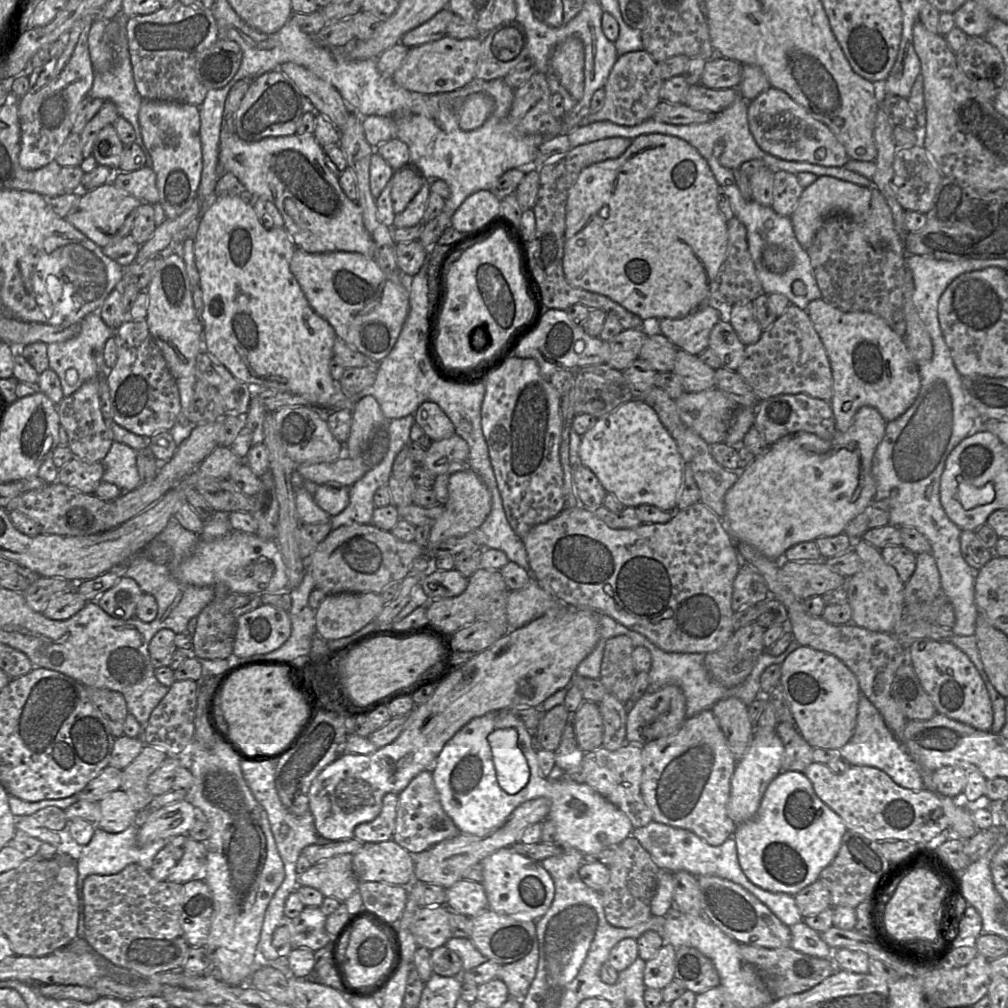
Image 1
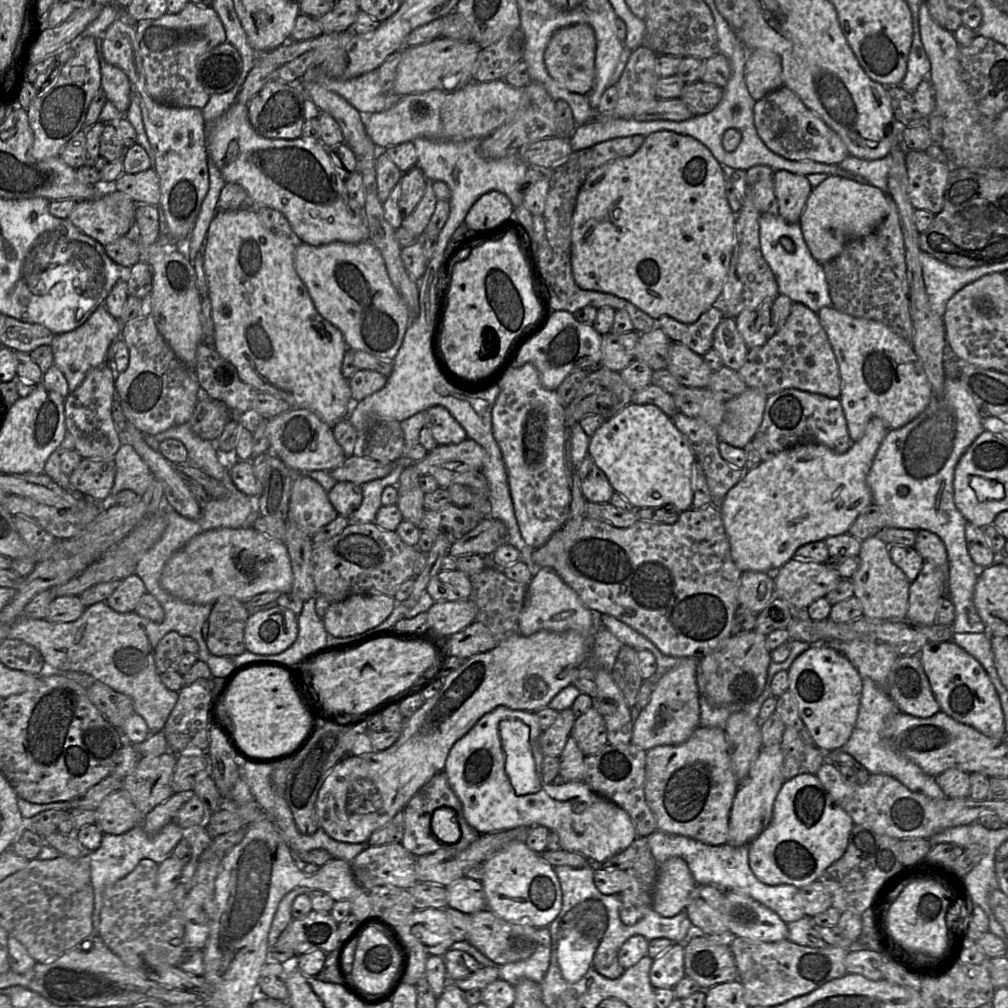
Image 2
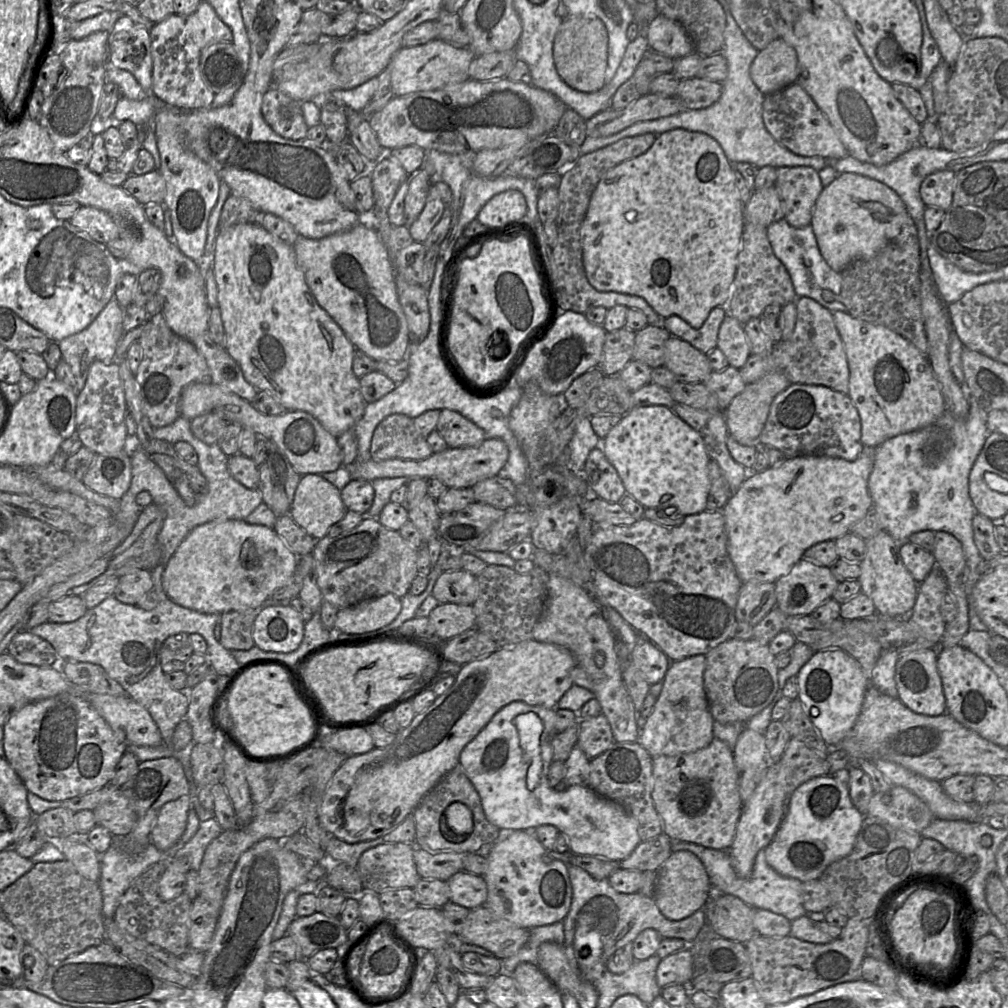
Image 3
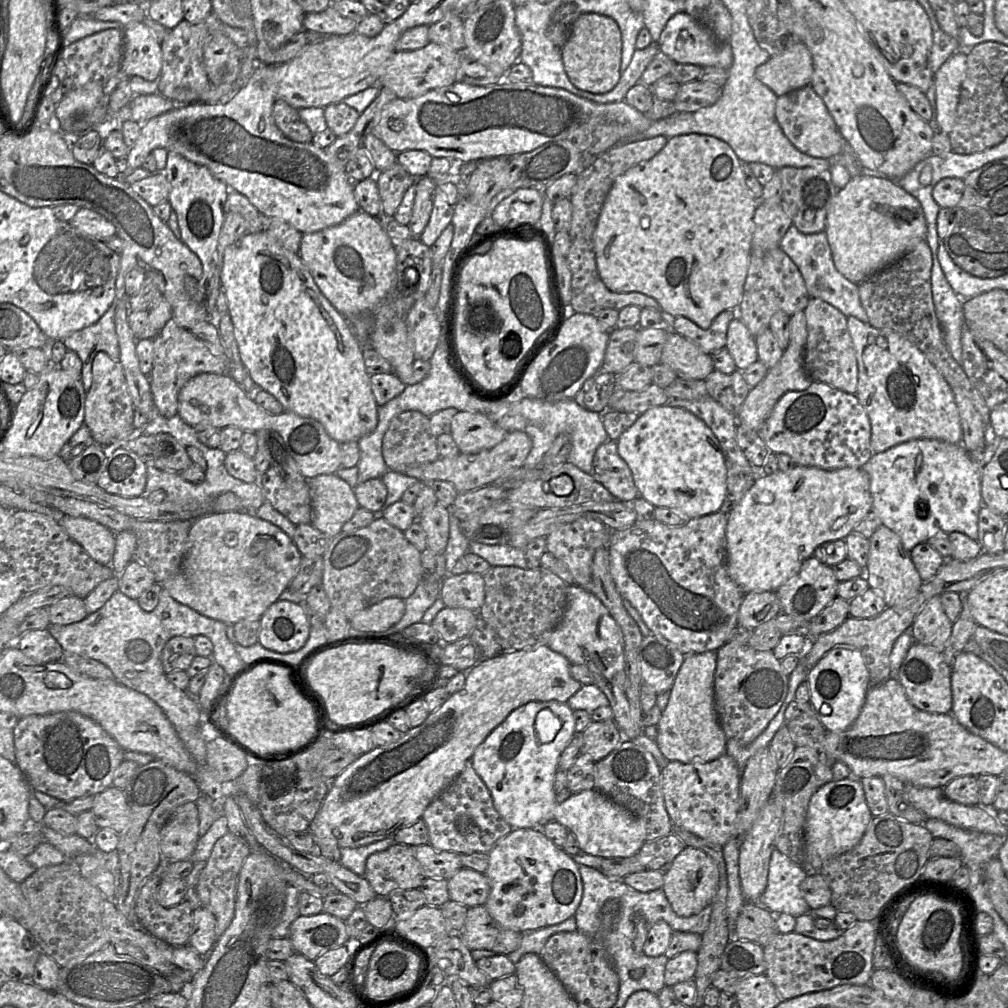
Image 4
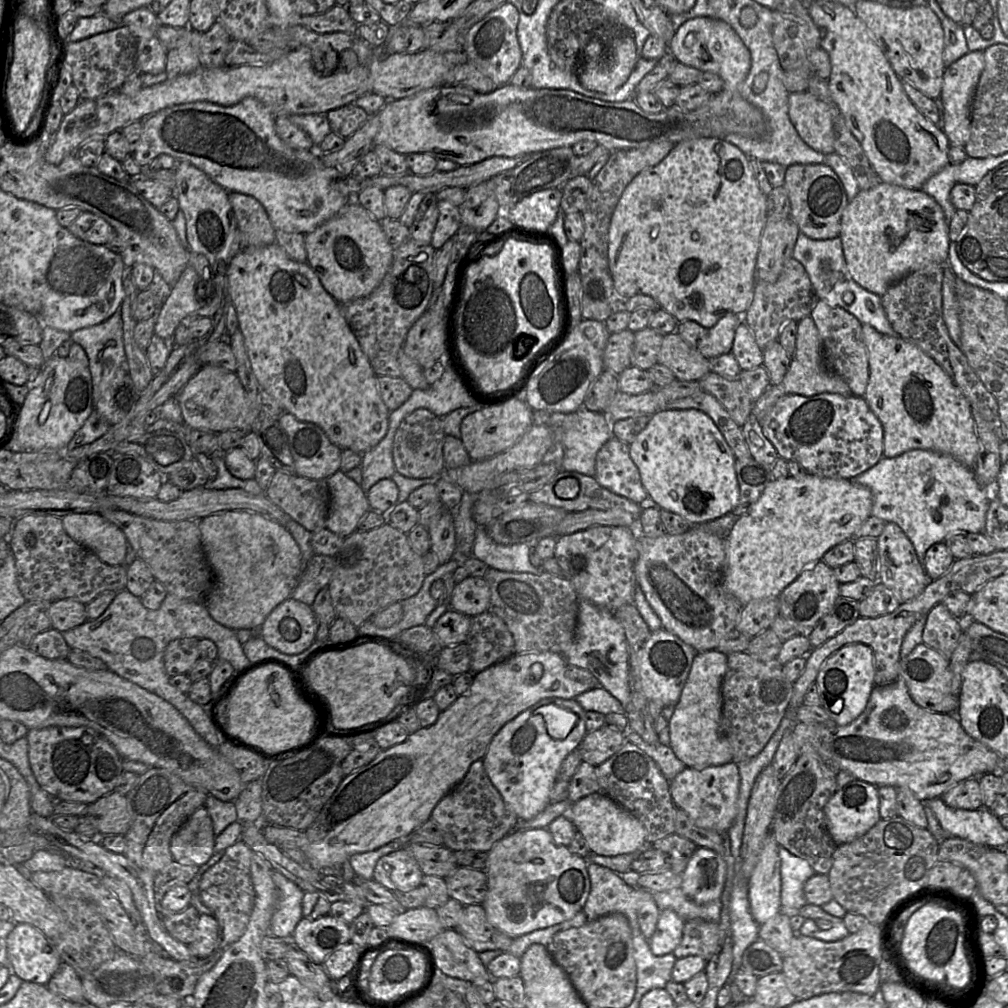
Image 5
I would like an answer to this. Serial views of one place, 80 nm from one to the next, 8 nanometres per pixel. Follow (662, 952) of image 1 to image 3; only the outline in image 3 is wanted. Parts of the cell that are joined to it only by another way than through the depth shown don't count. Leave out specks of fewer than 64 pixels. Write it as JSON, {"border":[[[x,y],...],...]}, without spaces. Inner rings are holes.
{"border":[[[690,947],[663,958],[656,970],[657,984],[661,988],[688,984],[693,976],[693,954]]]}

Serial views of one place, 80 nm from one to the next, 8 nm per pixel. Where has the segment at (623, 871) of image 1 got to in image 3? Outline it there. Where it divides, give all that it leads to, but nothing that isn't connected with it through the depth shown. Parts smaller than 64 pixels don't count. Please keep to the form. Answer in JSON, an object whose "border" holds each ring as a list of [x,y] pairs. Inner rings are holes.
{"border":[[[663,833],[651,840],[641,841],[627,858],[619,862],[619,868],[658,875],[659,869],[673,853],[672,841]]]}

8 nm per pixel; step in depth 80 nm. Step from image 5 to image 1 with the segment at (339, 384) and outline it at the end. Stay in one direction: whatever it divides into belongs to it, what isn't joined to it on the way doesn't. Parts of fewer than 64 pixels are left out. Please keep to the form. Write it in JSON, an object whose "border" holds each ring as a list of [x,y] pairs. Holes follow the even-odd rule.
{"border":[[[236,196],[215,197],[199,219],[199,226],[193,239],[195,264],[199,272],[199,284],[203,299],[203,340],[207,351],[215,356],[238,380],[252,388],[269,388],[300,395],[314,404],[327,404],[336,392],[337,384],[331,374],[333,344],[336,335],[332,327],[311,308],[299,283],[290,270],[290,262],[296,246],[285,228],[266,228],[258,219],[254,207]]]}

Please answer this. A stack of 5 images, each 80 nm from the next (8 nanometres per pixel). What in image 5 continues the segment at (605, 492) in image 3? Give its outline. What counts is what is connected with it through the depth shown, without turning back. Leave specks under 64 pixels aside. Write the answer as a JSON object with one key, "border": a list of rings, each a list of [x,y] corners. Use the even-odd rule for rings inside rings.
{"border":[[[611,437],[596,454],[597,482],[612,493],[642,506],[656,507],[642,484],[640,472],[629,454],[629,444]]]}

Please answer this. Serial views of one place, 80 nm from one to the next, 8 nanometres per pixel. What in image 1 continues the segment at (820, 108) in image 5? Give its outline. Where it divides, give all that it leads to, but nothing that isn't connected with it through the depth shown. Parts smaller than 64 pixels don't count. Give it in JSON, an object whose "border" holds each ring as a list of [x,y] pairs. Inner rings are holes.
{"border":[[[770,87],[748,102],[747,117],[757,145],[772,156],[824,167],[844,167],[849,160],[836,135],[780,89]]]}

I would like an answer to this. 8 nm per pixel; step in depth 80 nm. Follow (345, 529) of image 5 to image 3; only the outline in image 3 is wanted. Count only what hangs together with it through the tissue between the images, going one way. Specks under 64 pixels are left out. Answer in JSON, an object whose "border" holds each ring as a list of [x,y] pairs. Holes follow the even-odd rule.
{"border":[[[306,474],[301,476],[289,514],[295,523],[319,540],[327,536],[329,528],[347,511],[341,490],[322,475]]]}

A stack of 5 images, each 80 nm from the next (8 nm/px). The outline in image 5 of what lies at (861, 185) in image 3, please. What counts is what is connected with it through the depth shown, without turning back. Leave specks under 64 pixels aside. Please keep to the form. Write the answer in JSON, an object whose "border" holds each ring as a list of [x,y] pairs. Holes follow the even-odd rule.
{"border":[[[886,182],[868,190],[860,190],[856,197],[849,201],[842,216],[839,238],[852,278],[860,286],[879,296],[884,295],[891,285],[915,270],[932,263],[947,263],[951,243],[949,221],[934,198],[921,190]]]}

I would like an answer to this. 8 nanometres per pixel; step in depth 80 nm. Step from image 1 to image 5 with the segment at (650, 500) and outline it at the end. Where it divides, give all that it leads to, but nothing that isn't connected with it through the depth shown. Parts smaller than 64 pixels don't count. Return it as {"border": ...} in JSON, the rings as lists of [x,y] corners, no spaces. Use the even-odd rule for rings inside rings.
{"border":[[[667,410],[651,415],[647,426],[629,444],[629,454],[655,506],[676,513],[691,524],[718,519],[739,505],[740,492],[734,453],[714,421],[700,410]]]}

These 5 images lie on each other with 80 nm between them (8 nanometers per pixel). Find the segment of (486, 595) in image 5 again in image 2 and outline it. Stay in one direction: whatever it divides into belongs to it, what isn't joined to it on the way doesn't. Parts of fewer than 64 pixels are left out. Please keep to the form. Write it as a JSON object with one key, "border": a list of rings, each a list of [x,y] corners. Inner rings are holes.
{"border":[[[460,570],[440,571],[429,581],[427,593],[435,602],[467,599],[472,594],[471,578]]]}

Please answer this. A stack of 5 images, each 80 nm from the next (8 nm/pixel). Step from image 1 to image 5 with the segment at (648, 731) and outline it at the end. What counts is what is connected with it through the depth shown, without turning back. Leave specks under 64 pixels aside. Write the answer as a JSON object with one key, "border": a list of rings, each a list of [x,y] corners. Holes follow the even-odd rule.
{"border":[[[717,649],[697,652],[678,702],[668,720],[669,747],[687,767],[703,769],[733,762],[732,749],[722,732],[721,684],[727,669],[727,655]]]}

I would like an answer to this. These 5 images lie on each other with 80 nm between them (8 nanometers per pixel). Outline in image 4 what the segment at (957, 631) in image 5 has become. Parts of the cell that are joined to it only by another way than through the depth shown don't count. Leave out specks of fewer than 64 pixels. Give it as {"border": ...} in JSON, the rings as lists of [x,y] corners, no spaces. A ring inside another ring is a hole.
{"border":[[[941,596],[932,597],[911,626],[915,643],[932,646],[942,652],[952,632],[953,623],[946,615]]]}

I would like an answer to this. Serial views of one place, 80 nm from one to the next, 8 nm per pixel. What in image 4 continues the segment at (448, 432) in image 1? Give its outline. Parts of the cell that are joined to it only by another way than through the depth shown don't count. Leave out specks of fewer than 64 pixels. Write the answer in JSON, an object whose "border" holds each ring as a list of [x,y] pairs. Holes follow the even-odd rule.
{"border":[[[459,411],[452,418],[449,434],[461,453],[476,454],[499,444],[508,432],[482,413]]]}

